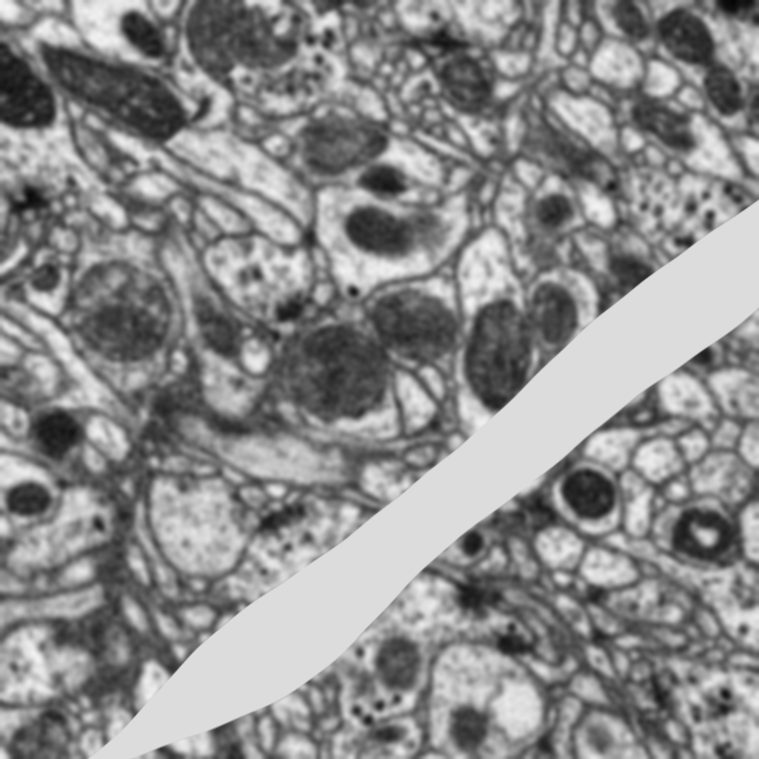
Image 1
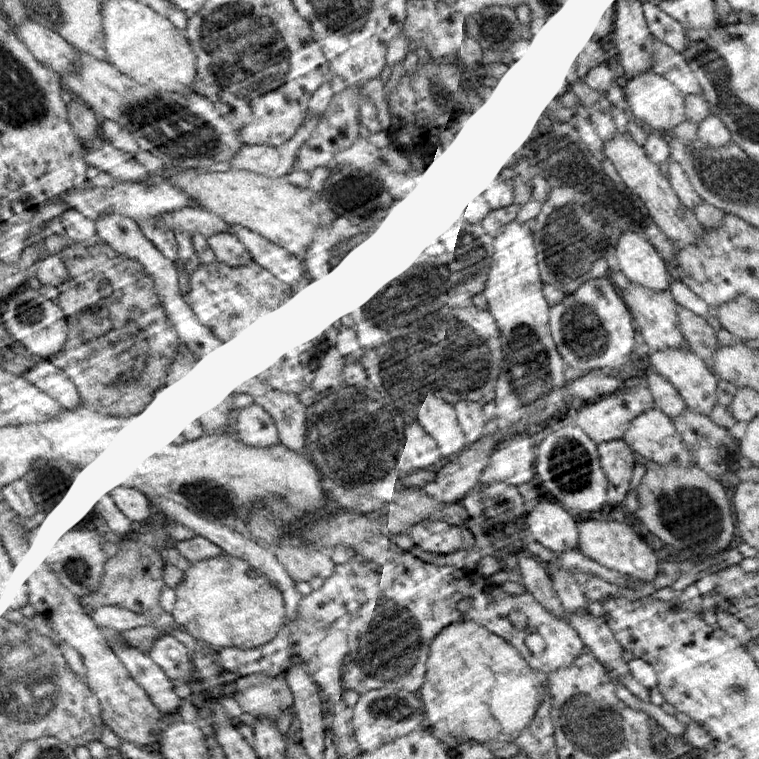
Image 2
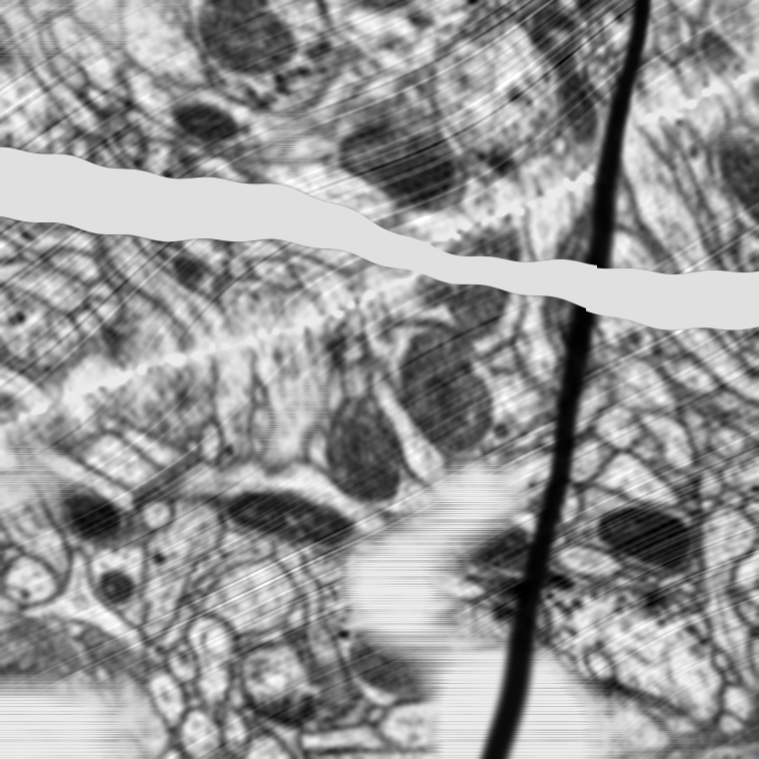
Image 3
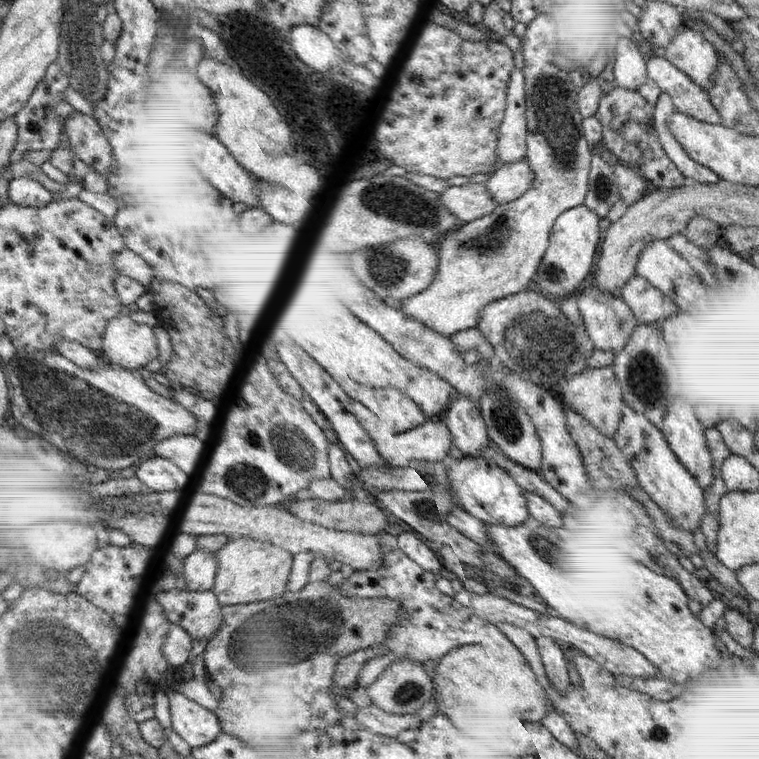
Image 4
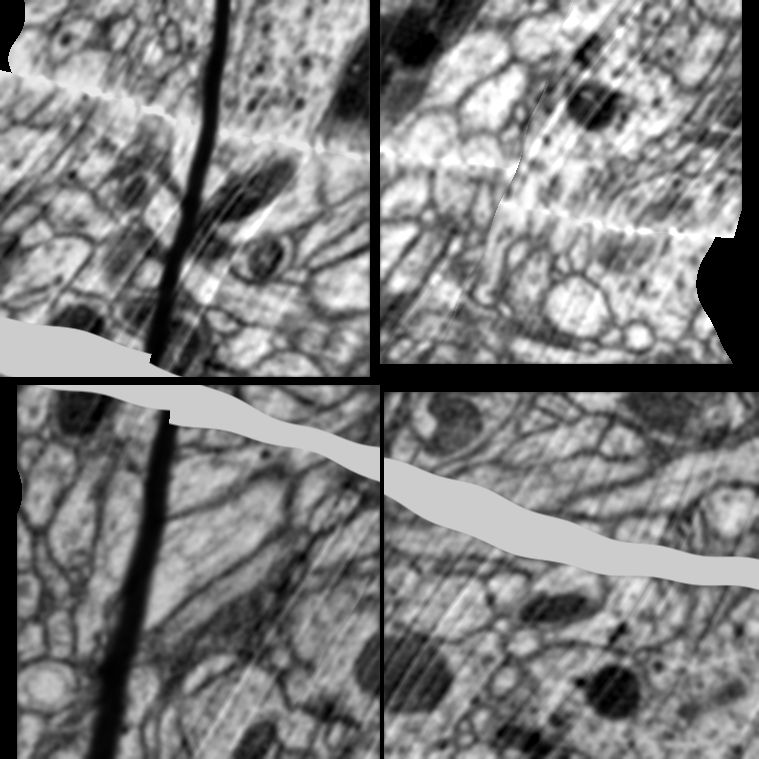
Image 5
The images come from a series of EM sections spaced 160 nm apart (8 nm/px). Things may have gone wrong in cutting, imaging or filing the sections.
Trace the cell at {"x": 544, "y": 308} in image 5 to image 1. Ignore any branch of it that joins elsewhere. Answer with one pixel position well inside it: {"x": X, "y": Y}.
{"x": 46, "y": 283}

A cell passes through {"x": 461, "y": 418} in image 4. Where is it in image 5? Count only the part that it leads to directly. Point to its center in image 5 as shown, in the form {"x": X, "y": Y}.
{"x": 220, "y": 436}

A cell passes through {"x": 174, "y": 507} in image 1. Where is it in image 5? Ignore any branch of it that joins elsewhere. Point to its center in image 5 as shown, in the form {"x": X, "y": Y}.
{"x": 448, "y": 607}

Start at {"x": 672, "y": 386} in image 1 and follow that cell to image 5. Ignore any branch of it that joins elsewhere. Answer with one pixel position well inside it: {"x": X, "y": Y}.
{"x": 51, "y": 474}

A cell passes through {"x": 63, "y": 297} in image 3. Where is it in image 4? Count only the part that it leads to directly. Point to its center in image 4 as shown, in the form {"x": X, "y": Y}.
{"x": 129, "y": 264}

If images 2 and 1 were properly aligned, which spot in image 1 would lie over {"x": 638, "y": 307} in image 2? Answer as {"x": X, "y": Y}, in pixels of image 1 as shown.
{"x": 611, "y": 272}

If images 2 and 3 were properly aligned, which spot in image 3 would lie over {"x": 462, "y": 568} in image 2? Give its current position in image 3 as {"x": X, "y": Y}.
{"x": 478, "y": 601}

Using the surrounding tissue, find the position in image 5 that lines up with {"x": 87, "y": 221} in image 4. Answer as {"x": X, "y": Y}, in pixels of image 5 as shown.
{"x": 653, "y": 199}

